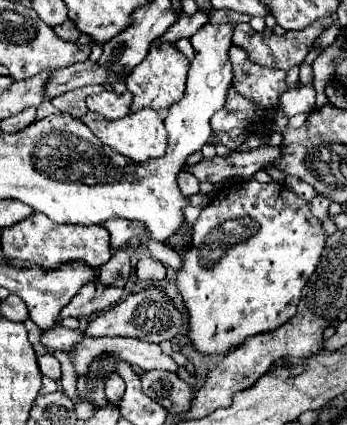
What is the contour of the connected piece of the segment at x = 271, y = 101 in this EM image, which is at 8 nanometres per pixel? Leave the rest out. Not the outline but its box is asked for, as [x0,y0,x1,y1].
[228,46,288,110]

